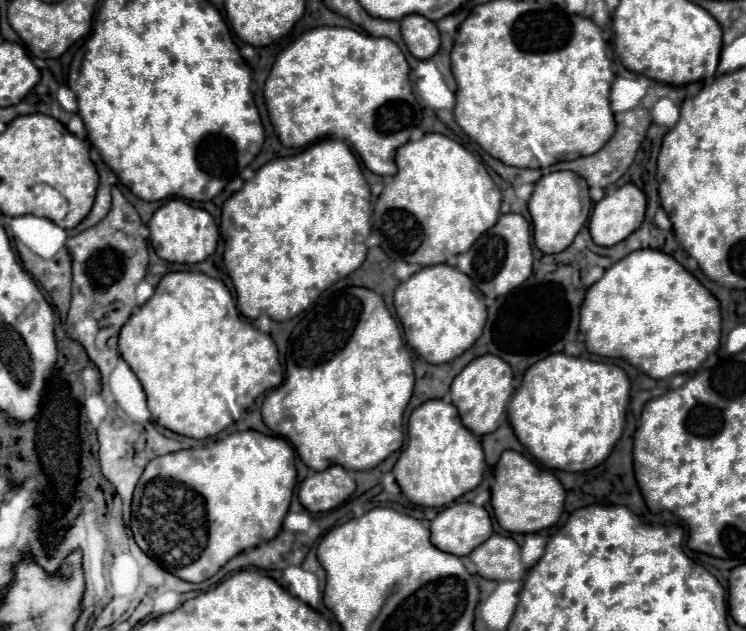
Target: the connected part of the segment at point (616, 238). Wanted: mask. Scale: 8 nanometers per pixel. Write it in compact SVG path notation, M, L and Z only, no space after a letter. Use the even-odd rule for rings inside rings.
M626 183L594 205L590 235L596 245L616 245L642 225L645 213L645 193L636 185Z

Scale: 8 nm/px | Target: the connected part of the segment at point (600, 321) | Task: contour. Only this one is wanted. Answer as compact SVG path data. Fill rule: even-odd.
M638 249L606 269L604 277L586 291L580 309L580 331L586 337L586 349L590 353L626 359L648 377L666 379L678 373L696 371L706 361L706 357L718 349L720 305L718 299L674 257L654 249Z

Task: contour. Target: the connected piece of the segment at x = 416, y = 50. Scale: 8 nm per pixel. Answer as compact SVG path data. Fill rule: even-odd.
M406 15L400 21L402 39L416 59L430 59L440 47L440 33L436 23L422 15Z

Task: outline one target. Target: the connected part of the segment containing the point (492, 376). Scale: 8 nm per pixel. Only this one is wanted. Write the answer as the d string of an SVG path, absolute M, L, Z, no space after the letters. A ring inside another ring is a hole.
M482 355L476 357L474 361L470 361L452 381L450 387L450 395L452 395L452 403L458 409L460 421L464 423L464 427L468 427L474 435L486 435L496 431L498 421L502 417L502 413L506 411L506 405L512 397L512 369L508 367L508 363L496 355Z

